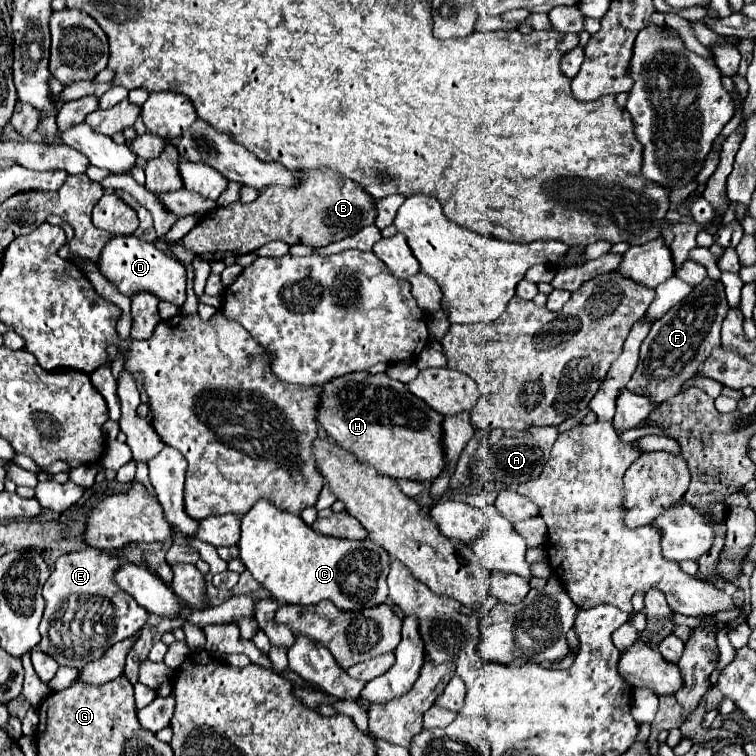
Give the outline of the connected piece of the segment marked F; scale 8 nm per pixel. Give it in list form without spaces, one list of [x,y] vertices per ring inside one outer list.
[[[705,278],[687,300],[675,304],[665,316],[661,316],[653,326],[649,336],[641,344],[639,366],[629,380],[629,390],[647,396],[653,406],[661,406],[671,396],[681,390],[681,384],[687,382],[703,364],[703,360],[711,354],[715,346],[721,344],[719,332],[721,322],[727,316],[727,298],[721,282]]]

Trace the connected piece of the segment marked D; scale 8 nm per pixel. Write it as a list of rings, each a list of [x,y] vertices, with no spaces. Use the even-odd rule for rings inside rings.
[[[117,236],[107,242],[101,254],[101,272],[125,296],[145,290],[155,294],[159,300],[167,300],[175,306],[181,306],[187,300],[185,266],[177,258],[159,250],[153,242],[141,240],[137,236]]]

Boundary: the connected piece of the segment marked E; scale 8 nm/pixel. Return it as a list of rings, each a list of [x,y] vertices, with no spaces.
[[[127,544],[119,550],[85,548],[57,558],[51,576],[43,586],[47,604],[39,624],[39,632],[43,636],[39,650],[53,656],[61,666],[81,670],[89,662],[99,660],[113,644],[139,632],[147,624],[149,612],[135,604],[135,598],[125,594],[113,582],[113,574],[123,562],[147,566],[143,548],[139,548],[139,544]]]

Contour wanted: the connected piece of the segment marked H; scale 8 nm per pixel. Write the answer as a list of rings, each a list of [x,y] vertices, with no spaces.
[[[353,372],[341,376],[339,380],[331,380],[323,386],[323,402],[319,406],[317,416],[319,426],[333,438],[341,448],[355,454],[359,462],[365,462],[379,470],[379,474],[389,478],[407,478],[415,482],[433,482],[445,468],[445,452],[443,452],[443,416],[413,396],[405,384],[389,378],[387,374],[367,374]]]

